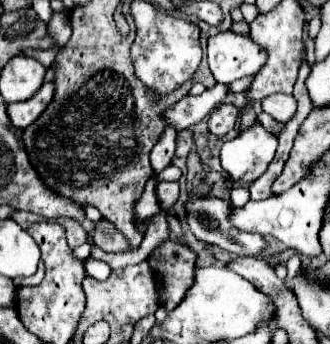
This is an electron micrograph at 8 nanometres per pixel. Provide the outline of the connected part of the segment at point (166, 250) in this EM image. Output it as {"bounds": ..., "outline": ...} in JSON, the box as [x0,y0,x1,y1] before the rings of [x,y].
{"bounds":[149,240,197,310],"outline":[[[169,240],[153,252],[149,264],[153,272],[161,276],[161,304],[167,306],[167,310],[173,310],[195,282],[197,254],[189,246]]]}

